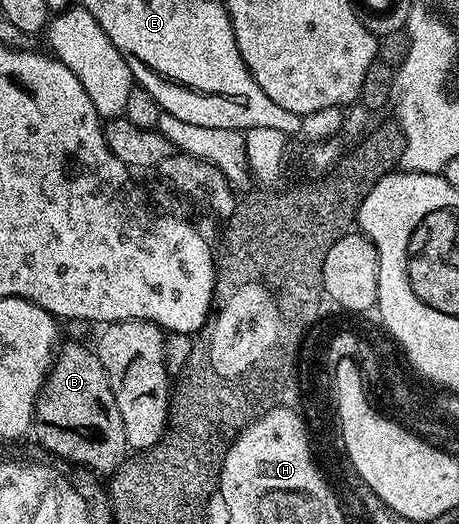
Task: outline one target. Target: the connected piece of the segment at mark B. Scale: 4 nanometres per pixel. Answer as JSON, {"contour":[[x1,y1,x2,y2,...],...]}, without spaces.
{"contour":[[64,345,57,350,54,363,50,367,50,374,46,377,42,391,38,394,38,403,34,406,37,429,39,428,38,437,48,452,70,461,66,463,85,467,98,475,113,474,128,456,124,419,120,419,120,407,116,407,116,395,112,395,108,375,93,348,85,349,82,345]]}

